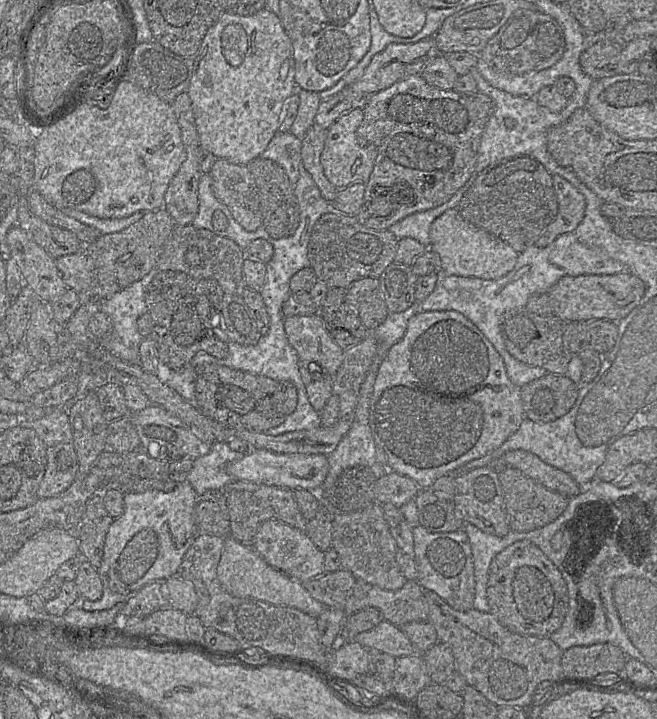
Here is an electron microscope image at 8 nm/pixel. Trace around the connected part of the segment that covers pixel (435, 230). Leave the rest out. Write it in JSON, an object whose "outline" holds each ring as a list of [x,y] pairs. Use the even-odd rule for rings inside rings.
{"outline":[[[456,208],[445,211],[435,219],[430,227],[430,238],[429,249],[438,254],[440,269],[449,275],[499,279],[514,268],[519,255],[504,241],[465,221]]]}

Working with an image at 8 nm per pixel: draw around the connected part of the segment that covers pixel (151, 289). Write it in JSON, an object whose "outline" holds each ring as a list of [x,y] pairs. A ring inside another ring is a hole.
{"outline":[[[162,271],[153,278],[146,289],[146,305],[153,323],[149,337],[155,343],[159,362],[179,371],[189,367],[198,352],[218,359],[227,357],[228,343],[220,326],[223,295],[213,279],[195,279],[177,271]]]}

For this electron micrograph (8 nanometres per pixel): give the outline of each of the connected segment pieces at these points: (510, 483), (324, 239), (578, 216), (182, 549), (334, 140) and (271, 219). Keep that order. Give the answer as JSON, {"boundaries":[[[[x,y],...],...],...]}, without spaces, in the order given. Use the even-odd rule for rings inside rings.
{"boundaries":[[[[501,469],[498,471],[498,478],[505,500],[508,523],[513,531],[529,532],[541,528],[556,520],[568,506],[570,497],[546,488],[518,469]]],[[[330,210],[315,223],[309,244],[310,268],[328,288],[349,288],[363,278],[379,278],[395,261],[399,239],[389,230],[373,230],[360,224],[356,216]]],[[[552,175],[558,198],[558,213],[542,233],[535,245],[544,248],[564,233],[573,233],[584,218],[586,200],[570,182],[559,175]]],[[[185,478],[171,492],[150,490],[143,493],[125,493],[124,513],[113,520],[109,527],[101,565],[98,568],[103,585],[102,597],[96,601],[84,599],[82,608],[86,611],[110,609],[118,603],[125,603],[145,585],[152,582],[163,582],[176,576],[184,554],[199,535],[194,513],[196,499],[197,493]]],[[[355,107],[342,114],[327,130],[327,136],[321,153],[321,165],[327,179],[338,190],[346,188],[352,183],[363,182],[366,184],[372,170],[374,161],[369,153],[359,145],[356,131],[363,121],[362,107]]],[[[258,157],[248,165],[257,187],[262,226],[273,239],[283,239],[293,235],[299,225],[299,205],[294,194],[294,186],[285,170],[276,162]]]]}

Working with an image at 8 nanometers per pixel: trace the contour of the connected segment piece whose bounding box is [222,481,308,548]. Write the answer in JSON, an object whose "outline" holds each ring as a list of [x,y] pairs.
{"outline":[[[232,481],[222,491],[228,507],[230,537],[246,547],[253,548],[258,529],[267,520],[279,520],[301,531],[306,529],[308,521],[302,515],[292,490],[250,481]]]}

